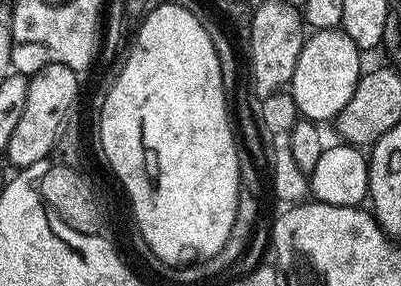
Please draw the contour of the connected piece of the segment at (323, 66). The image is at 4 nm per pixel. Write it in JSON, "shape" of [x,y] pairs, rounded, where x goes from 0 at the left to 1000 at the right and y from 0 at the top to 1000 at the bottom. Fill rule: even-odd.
{"shape":[[[850,101],[788,108],[756,147],[733,266],[718,294],[718,325],[743,371],[746,406],[786,423],[833,423],[868,367],[905,259],[908,217],[878,129],[868,129]]]}

